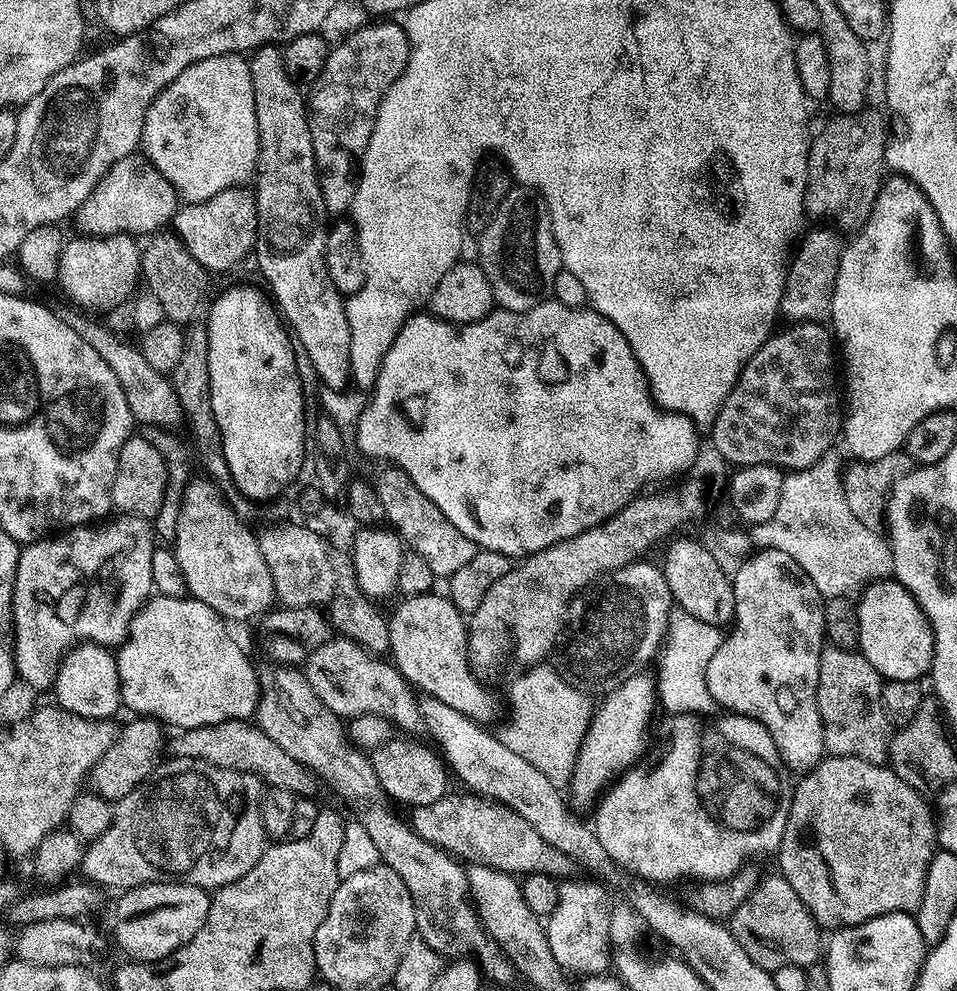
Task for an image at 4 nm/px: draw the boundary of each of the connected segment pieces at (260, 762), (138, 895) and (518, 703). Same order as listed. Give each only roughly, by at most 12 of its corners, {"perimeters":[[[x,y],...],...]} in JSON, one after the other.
{"perimeters":[[[248,720],[177,731],[175,758],[249,772],[297,798],[316,773]],[[161,881],[123,891],[117,944],[133,961],[169,956],[209,916],[211,895]],[[560,673],[516,678],[498,732],[555,788],[571,785],[590,727]]]}

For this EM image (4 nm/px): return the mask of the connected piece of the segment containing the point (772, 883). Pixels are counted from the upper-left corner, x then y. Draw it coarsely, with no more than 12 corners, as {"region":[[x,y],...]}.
{"region":[[782,875],[732,913],[768,972],[821,963],[821,925]]}

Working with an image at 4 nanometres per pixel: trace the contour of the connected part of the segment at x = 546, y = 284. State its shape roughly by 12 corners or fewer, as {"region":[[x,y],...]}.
{"region":[[512,187],[478,240],[503,311],[529,312],[562,271],[550,210]]}

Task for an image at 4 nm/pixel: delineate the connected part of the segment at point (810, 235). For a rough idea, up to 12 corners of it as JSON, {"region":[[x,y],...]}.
{"region":[[832,226],[807,232],[780,299],[788,322],[832,314],[846,244]]}

